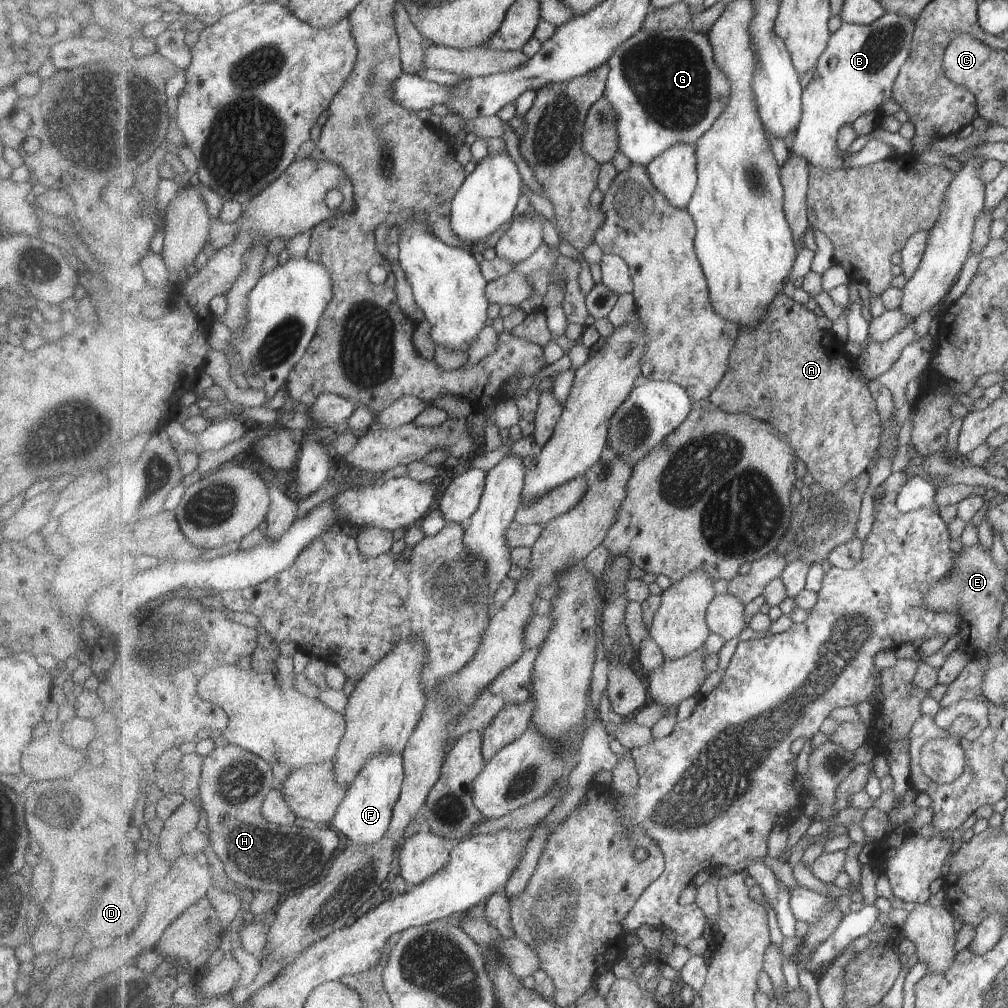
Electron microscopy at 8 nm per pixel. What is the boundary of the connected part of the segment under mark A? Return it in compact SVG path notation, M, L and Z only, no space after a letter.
M783 293L776 296L774 302L769 307L767 316L763 318L763 322L757 328L740 327L734 351L730 356L729 370L727 370L723 382L719 384L719 388L711 394L709 399L715 406L718 406L725 412L735 414L747 413L757 419L773 424L779 434L787 436L787 439L795 450L796 458L804 462L807 471L811 474L814 481L820 484L821 490L836 493L839 490L843 490L851 480L871 469L872 463L875 461L875 456L877 456L877 452L880 452L880 446L882 445L881 434L883 433L884 420L881 418L871 389L861 382L859 379L861 376L857 376L857 370L859 369L858 359L851 356L845 350L845 343L837 339L830 330L819 328L817 326L818 319L817 314L803 305L803 302L799 302L795 298L786 296Z

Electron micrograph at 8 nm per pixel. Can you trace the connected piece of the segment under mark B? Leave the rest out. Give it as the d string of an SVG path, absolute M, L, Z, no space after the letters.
M887 12L870 25L841 24L831 35L813 78L804 88L803 114L791 143L792 154L805 156L813 166L843 167L843 158L837 150L839 130L845 124L853 124L859 116L881 111L883 104L893 99L895 83L910 58L915 29L915 19L903 18L897 12Z

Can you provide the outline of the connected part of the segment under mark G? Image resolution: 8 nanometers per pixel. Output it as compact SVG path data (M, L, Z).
M642 29L611 56L605 98L619 114L620 151L632 164L647 166L675 144L696 144L729 104L731 80L715 62L707 33Z

